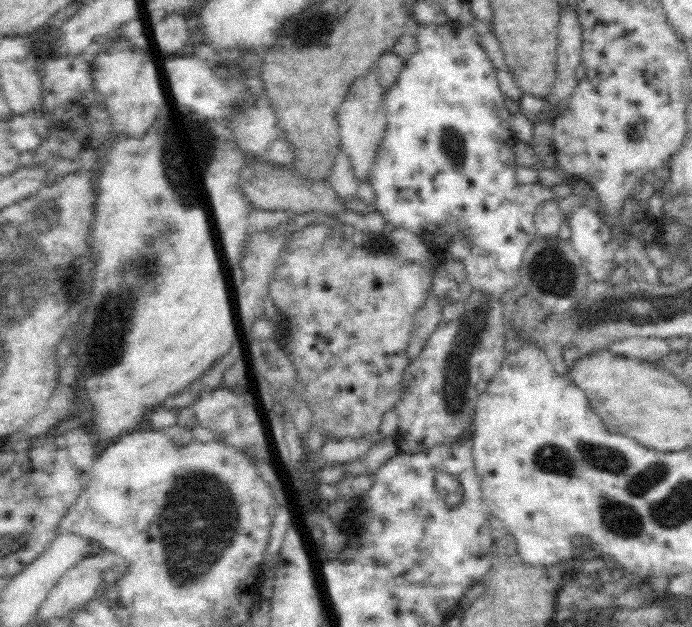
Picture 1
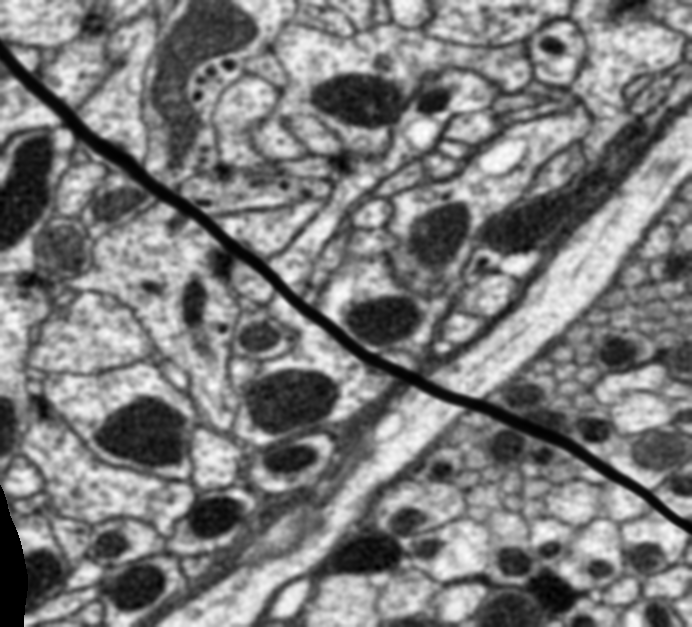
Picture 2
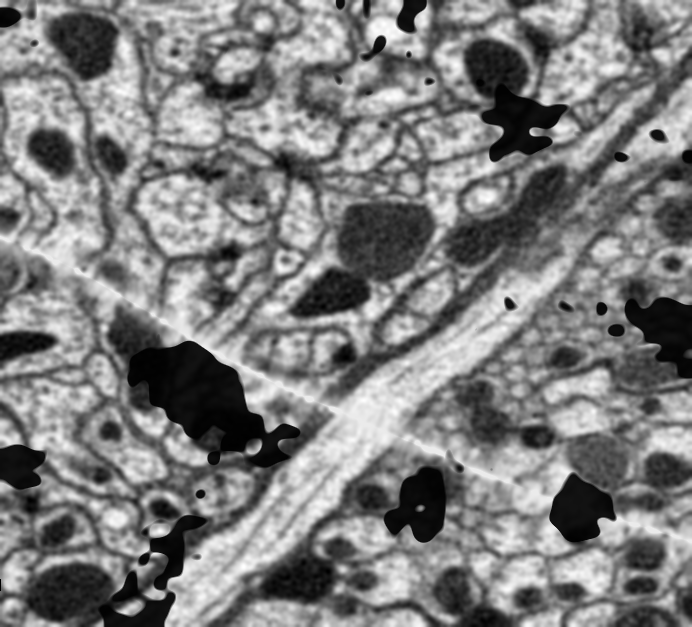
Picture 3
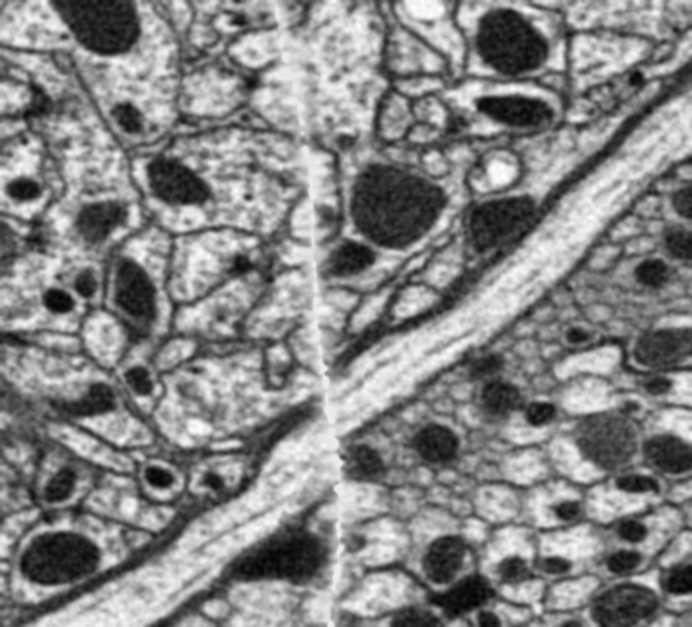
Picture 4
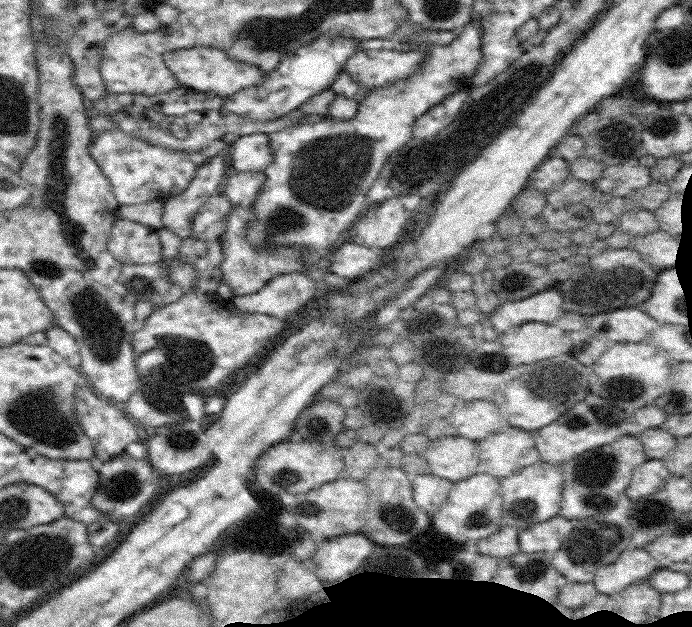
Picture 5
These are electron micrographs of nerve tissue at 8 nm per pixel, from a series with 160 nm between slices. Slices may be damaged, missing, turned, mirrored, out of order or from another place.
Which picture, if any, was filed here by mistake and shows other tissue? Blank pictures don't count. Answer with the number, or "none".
1

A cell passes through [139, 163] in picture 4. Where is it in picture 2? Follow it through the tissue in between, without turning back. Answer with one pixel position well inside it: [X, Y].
[269, 232]

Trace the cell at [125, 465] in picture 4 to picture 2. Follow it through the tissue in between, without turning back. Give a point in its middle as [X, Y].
[130, 417]

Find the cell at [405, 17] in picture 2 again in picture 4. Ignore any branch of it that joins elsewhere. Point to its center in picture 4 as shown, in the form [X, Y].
[424, 1]

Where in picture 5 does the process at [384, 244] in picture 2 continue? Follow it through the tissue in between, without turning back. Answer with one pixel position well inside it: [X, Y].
[242, 188]

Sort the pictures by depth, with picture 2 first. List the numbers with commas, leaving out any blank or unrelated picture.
2, 5, 3, 4

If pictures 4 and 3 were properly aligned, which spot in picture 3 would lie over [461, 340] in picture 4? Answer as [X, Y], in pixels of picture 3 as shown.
[453, 367]

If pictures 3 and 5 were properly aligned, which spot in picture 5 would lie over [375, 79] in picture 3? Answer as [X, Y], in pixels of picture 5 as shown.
[313, 13]

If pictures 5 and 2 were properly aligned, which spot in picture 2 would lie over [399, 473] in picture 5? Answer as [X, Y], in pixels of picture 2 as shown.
[521, 516]

